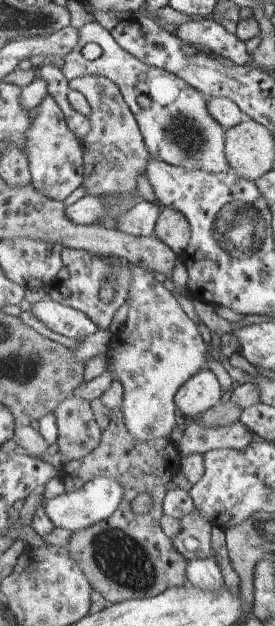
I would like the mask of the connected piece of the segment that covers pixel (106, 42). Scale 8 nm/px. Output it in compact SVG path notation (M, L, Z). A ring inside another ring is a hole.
M97 20L79 29L78 45L64 58L62 71L68 80L87 75L104 76L112 80L121 89L124 99L136 116L151 156L189 171L202 170L217 174L231 170L226 155L227 129L210 115L208 102L205 102L205 98L193 85L168 70L145 64L121 48L112 33ZM89 42L97 43L102 49L102 55L94 61L87 60L81 52ZM141 94L149 96L150 107L139 106L137 98Z

